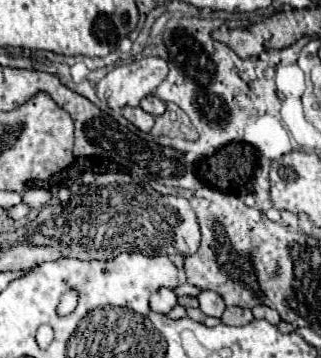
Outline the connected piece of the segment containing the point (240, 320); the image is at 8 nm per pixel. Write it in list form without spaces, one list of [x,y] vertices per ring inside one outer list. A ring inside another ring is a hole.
[[[227,308],[221,316],[221,322],[229,326],[243,326],[251,320],[253,320],[253,314],[249,308]]]

